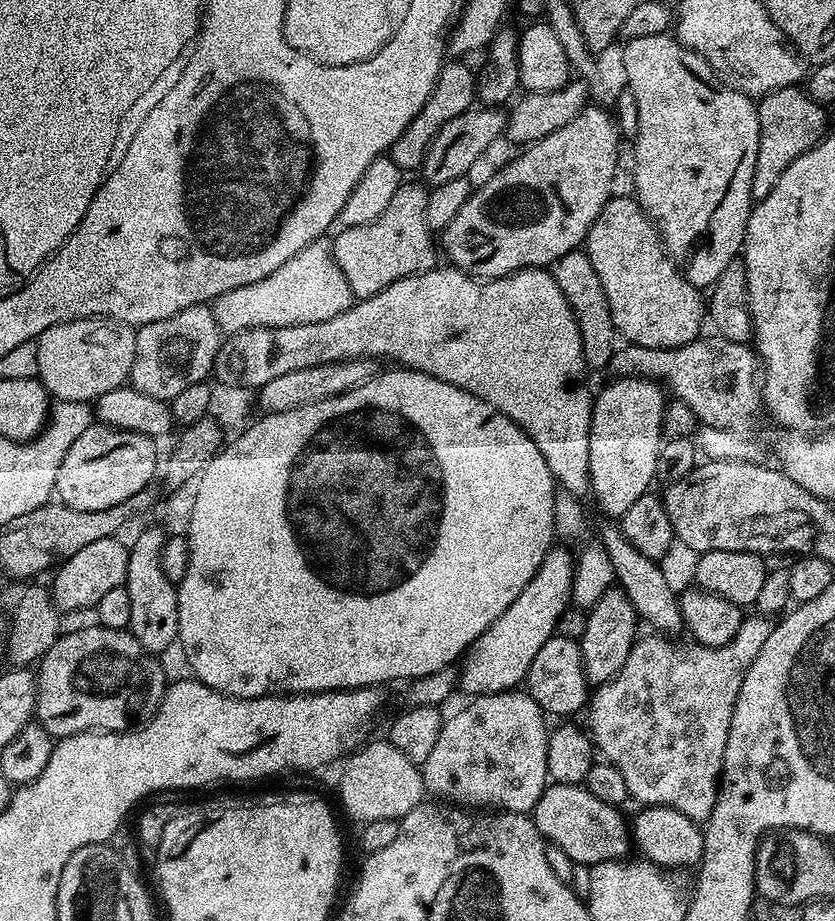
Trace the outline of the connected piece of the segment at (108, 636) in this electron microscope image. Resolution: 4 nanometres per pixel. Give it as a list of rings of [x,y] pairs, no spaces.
[[[101,626],[94,628],[80,628],[77,632],[65,631],[59,635],[57,640],[47,654],[38,661],[38,671],[36,672],[36,711],[35,719],[54,738],[61,736],[73,736],[79,732],[126,732],[133,726],[143,725],[152,719],[154,713],[160,709],[160,703],[164,697],[166,679],[164,680],[164,668],[159,664],[157,657],[153,653],[146,652],[144,647],[132,637],[131,631],[120,629],[110,629]]]

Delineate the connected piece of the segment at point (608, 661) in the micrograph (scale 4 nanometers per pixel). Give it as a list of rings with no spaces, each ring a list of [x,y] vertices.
[[[609,586],[606,594],[598,598],[596,605],[587,609],[587,614],[586,630],[581,634],[578,643],[584,663],[584,676],[589,685],[599,686],[613,680],[618,670],[626,666],[626,658],[638,639],[638,617],[630,598],[619,586]]]

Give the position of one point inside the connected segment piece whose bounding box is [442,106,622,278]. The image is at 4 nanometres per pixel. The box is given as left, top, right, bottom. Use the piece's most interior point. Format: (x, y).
(541, 205)

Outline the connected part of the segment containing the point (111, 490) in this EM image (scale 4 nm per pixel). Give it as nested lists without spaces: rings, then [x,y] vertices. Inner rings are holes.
[[[94,422],[82,434],[78,434],[78,438],[74,438],[74,446],[70,446],[70,450],[66,450],[66,458],[62,458],[62,466],[58,466],[58,482],[56,483],[55,495],[58,497],[59,503],[78,511],[108,510],[110,506],[118,506],[119,503],[124,503],[126,498],[133,497],[138,491],[153,483],[152,475],[158,472],[158,464],[156,468],[156,444],[157,441],[146,434],[108,428],[105,424]]]

